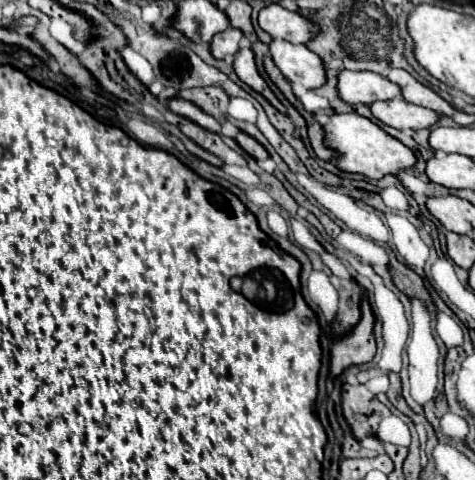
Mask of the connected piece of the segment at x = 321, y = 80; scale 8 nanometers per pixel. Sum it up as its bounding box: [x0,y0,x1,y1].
[269,39,327,89]

